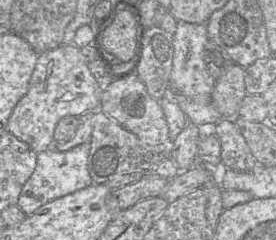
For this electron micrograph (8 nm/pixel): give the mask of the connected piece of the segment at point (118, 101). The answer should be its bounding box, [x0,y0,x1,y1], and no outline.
[100,73,169,145]

